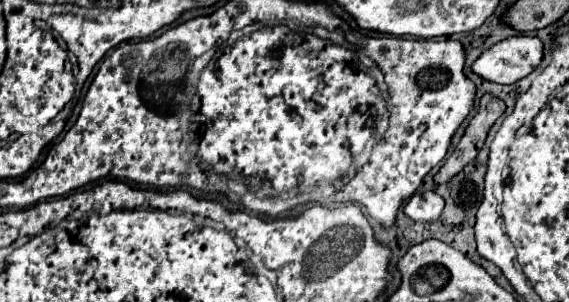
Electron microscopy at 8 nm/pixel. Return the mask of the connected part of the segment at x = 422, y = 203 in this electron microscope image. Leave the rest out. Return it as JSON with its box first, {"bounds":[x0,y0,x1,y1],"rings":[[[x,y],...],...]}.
{"bounds":[404,191,444,221],"rings":[[[416,191],[404,205],[404,213],[414,221],[436,221],[442,209],[444,199],[436,191]]]}

